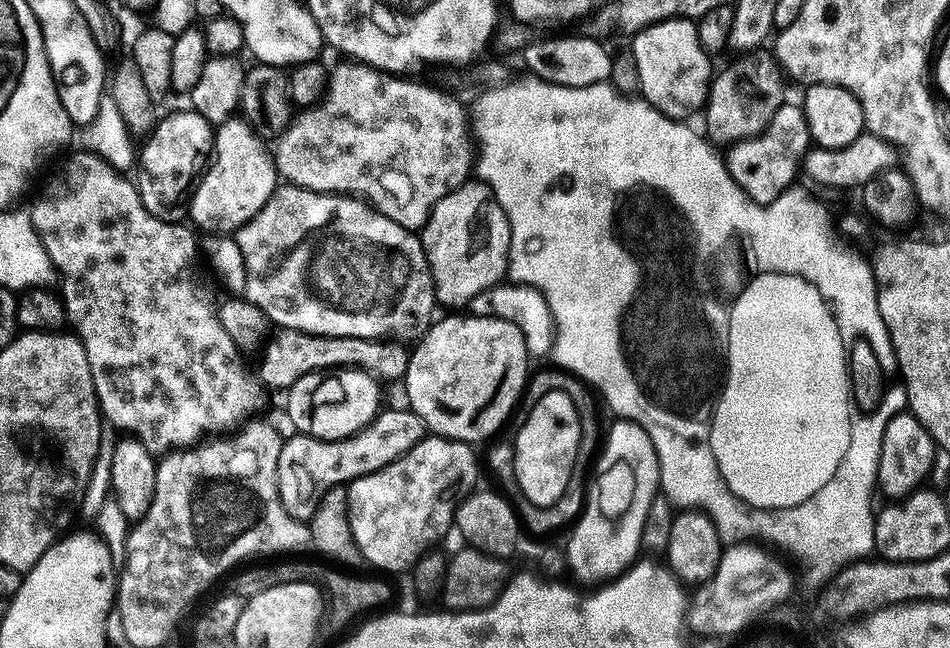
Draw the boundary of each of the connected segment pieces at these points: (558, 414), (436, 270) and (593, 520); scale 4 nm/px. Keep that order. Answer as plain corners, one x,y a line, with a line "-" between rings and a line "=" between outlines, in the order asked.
550,392
542,395
532,408
527,409
525,416
528,417
521,422
514,439
519,495
538,507
548,507
562,498
576,465
580,441
578,410
574,410
570,394
=
469,182
458,186
450,194
446,194
446,198
442,198
442,202
438,202
434,206
430,218
419,233
420,245
424,247
424,253
430,266
437,305
444,307
445,304
448,310
463,309
460,308
463,304
464,307
471,305
472,299
478,294
482,294
488,288
493,288
495,284
501,283
508,270
511,237
510,222
487,184
=
616,418
613,421
609,428
607,425
602,447
594,460
594,471
586,484
584,507
571,529
572,537
566,543
570,572
584,580
596,580
592,582
619,576
637,559
636,551
641,551
642,548
642,522
646,522
646,510
650,510
650,502
657,496
660,488
659,460
654,442
646,434
646,430
642,430
642,426
632,420

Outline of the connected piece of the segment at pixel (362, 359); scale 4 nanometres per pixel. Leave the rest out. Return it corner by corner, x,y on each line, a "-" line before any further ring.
280,328
277,333
265,346
264,357
260,360
259,383
269,384
272,388
287,390
306,374
334,368
358,368
386,382
399,381
408,368
409,349
398,342
362,340
349,336
315,336
293,328

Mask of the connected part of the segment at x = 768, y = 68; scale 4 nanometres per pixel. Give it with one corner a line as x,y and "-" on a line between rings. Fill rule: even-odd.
771,55
759,56
755,57
756,64
748,64
737,72
717,75
713,79
710,95
702,112
702,117
708,123
706,136
713,145
733,146
742,140
749,140
751,136
760,135
777,110
786,103
785,81
782,79
781,69
774,63

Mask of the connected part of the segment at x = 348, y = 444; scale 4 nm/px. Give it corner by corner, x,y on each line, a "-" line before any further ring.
404,406
392,408
389,412
381,411
363,431
348,436
345,440
318,440
313,436
292,434
292,437
284,440
282,450
278,454
278,494
282,498
282,506
286,506
286,514
290,514
290,518
311,521
314,510
318,510
318,502
328,491
347,486
366,474
390,466
390,462
405,456
419,440
424,439
425,435
426,429
422,418
418,418
416,412

